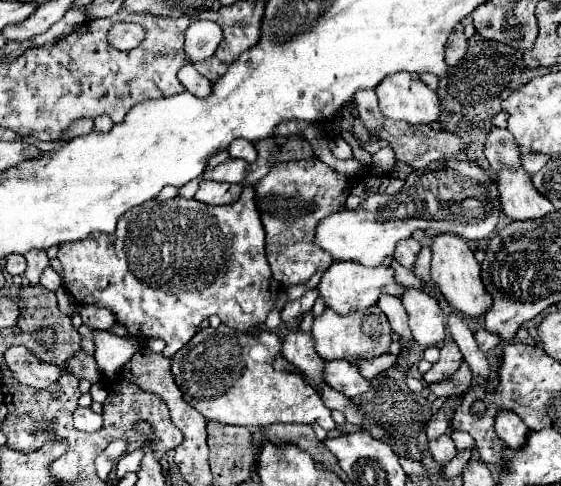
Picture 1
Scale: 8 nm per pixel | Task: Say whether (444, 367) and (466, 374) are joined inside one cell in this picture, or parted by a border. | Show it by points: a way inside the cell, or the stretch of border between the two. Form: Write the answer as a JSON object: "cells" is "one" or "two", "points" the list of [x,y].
{"cells":"two","points":[[426,385],[436,384],[448,380],[451,376],[454,376],[454,373],[458,371],[460,365],[464,362]]}

